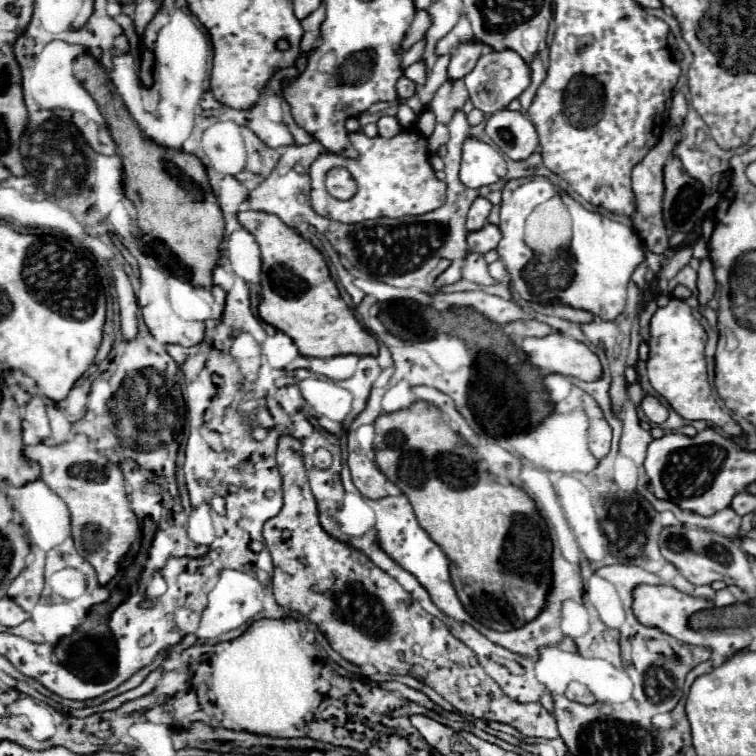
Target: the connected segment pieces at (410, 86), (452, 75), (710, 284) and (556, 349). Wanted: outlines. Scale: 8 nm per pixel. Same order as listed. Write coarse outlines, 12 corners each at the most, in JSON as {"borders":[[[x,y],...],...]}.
{"borders":[[[402,77],[398,81],[400,101],[410,99],[416,93],[416,85]],[[476,41],[458,45],[448,65],[450,81],[464,79],[480,59]],[[710,259],[698,271],[698,299],[706,305],[714,297],[716,279]],[[564,333],[526,337],[522,349],[542,373],[596,381],[598,357]]]}

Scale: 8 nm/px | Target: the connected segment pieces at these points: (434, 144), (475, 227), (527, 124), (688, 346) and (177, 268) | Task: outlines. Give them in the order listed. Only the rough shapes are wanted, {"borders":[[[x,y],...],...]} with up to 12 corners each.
{"borders":[[[436,123],[430,135],[430,153],[438,151],[440,145],[448,143],[448,127]],[[478,197],[468,213],[468,231],[480,231],[488,223],[492,203]],[[520,111],[486,121],[492,143],[514,161],[538,149],[536,127]],[[672,297],[650,319],[648,379],[680,417],[738,437],[704,359],[708,335]],[[90,53],[74,73],[122,157],[142,253],[210,287],[224,217],[202,161],[162,147]]]}

